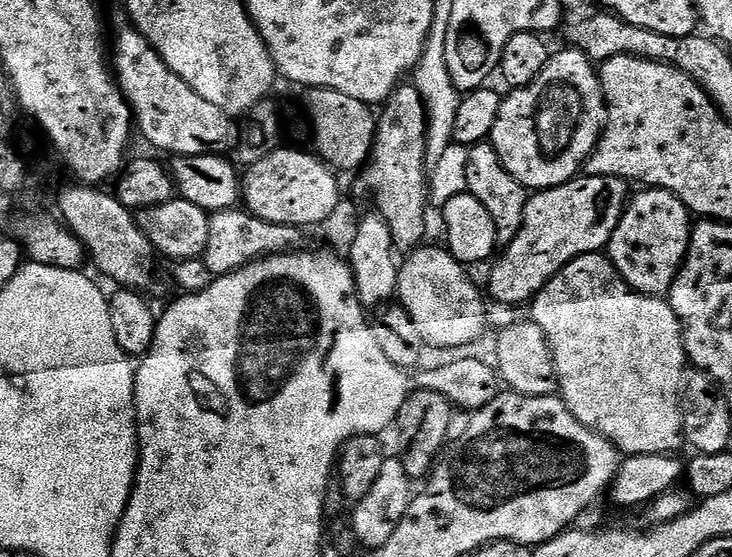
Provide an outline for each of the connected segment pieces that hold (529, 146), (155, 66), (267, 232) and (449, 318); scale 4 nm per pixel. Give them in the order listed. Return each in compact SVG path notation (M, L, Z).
M571 46L565 52L549 55L548 64L524 88L509 91L501 99L498 110L498 122L494 122L494 130L490 143L498 150L498 158L502 158L502 166L519 184L529 190L543 190L562 186L581 175L582 169L604 130L606 105L604 91L600 85L600 73L597 65L585 52Z
M135 26L120 28L110 36L110 67L115 75L116 82L120 86L120 93L124 100L132 108L132 118L135 127L157 148L160 152L168 152L173 156L211 156L224 154L229 150L232 139L236 136L236 128L233 117L227 116L214 102L206 102L202 94L198 94L166 62L157 54L152 43L144 37Z
M239 207L227 208L221 212L213 212L208 217L208 241L202 259L213 277L224 276L251 260L295 249L299 245L296 243L299 242L300 235L302 232L299 228L292 228L288 224L271 224Z
M424 247L409 251L408 261L400 264L396 287L399 303L418 326L418 334L429 349L464 348L484 332L485 297L482 292L480 297L475 282L468 277L469 269L456 261L447 247Z

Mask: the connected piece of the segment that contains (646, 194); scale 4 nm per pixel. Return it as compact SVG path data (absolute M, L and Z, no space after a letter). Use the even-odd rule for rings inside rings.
M645 187L629 199L610 238L606 255L634 291L647 296L667 297L688 252L692 226L688 207L677 196L664 188Z

